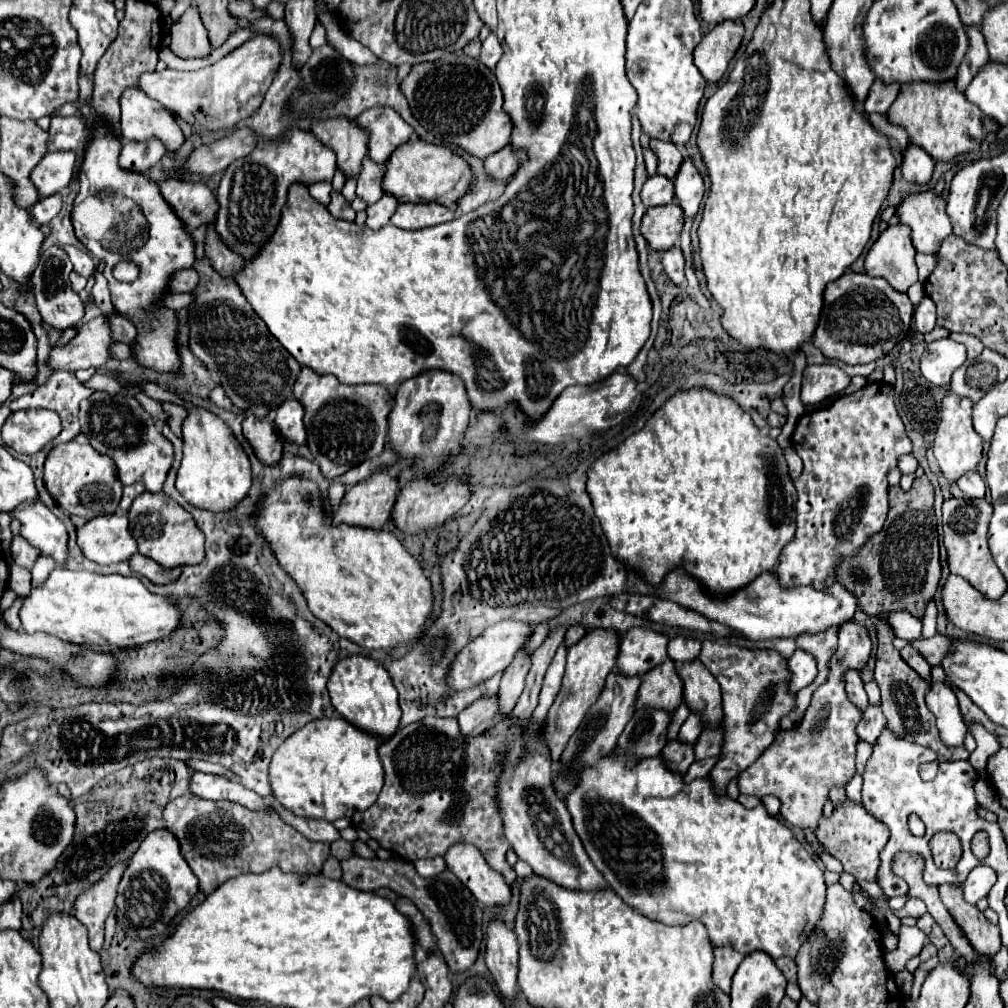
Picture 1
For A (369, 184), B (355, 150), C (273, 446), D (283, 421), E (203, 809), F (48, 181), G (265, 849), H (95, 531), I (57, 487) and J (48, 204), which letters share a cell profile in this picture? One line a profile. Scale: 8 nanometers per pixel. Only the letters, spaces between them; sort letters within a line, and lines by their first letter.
A
B
C
D
E G
F
H
I
J

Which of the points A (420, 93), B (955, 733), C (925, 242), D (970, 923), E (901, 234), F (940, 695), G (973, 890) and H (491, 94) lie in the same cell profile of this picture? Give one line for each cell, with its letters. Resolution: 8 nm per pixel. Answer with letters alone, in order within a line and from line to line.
A H
B F
C
D
E
G

